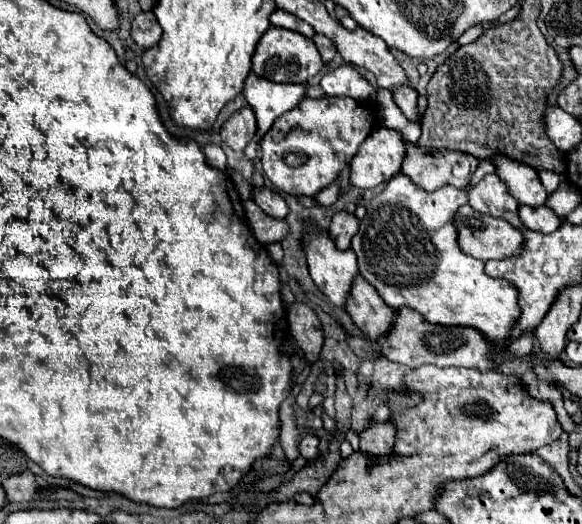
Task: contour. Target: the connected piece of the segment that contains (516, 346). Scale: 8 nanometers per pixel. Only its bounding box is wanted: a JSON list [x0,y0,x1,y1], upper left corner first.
[503,333,535,357]

